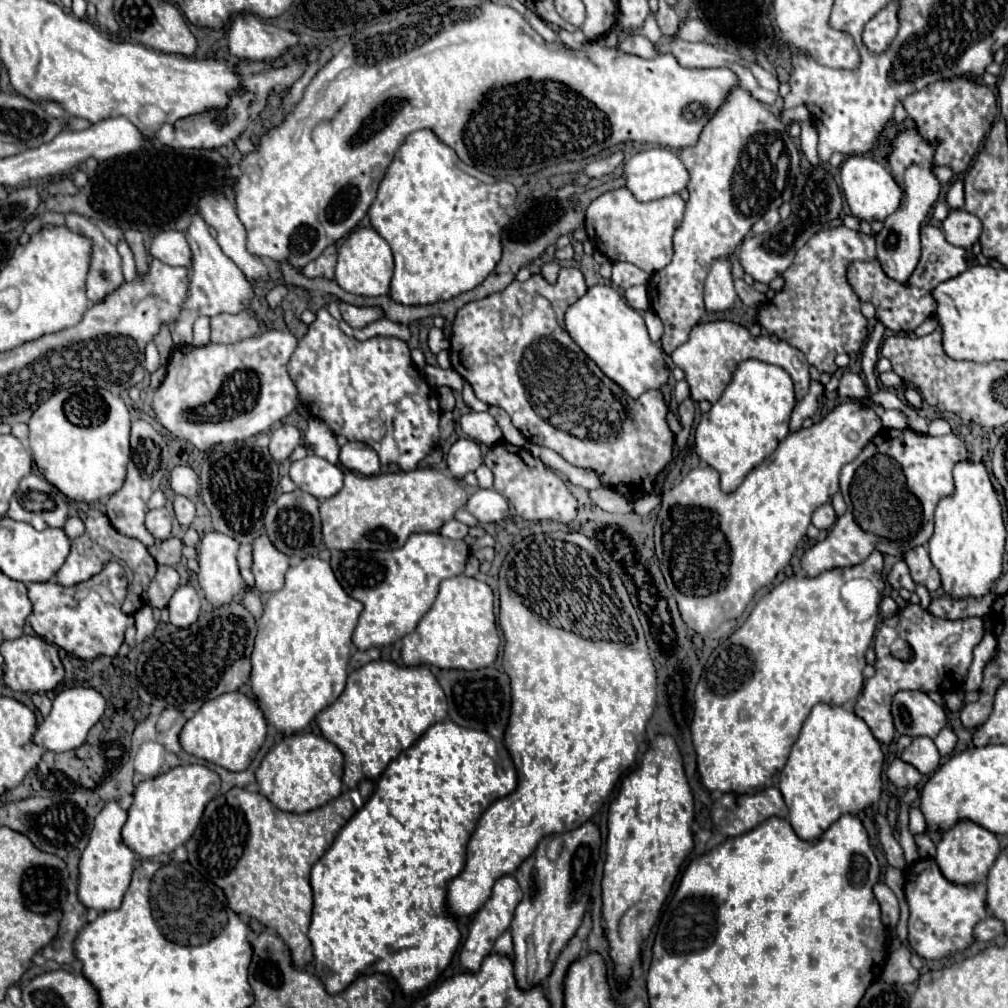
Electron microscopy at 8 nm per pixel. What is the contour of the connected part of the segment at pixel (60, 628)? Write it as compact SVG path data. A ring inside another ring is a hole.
M107 562L99 574L69 588L49 580L43 584L27 584L27 590L33 602L33 612L29 616L33 630L47 642L79 658L93 660L97 656L117 656L123 644L125 628L133 626L133 616L121 610L127 590L127 576L119 562Z

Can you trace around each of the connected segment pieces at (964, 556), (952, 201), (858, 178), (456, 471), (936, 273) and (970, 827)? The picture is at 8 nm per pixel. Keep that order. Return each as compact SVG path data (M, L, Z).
M959 462L953 470L955 494L943 498L935 512L935 534L929 540L929 558L941 574L941 586L951 598L981 598L1003 570L1007 526L997 494L983 462Z
M961 178L951 184L945 200L947 200L947 204L949 204L951 210L961 210L961 208L963 208L965 200L963 200L963 180L961 180Z
M849 156L843 166L841 166L841 182L843 182L843 194L845 200L853 212L853 216L857 216L859 220L865 222L875 222L875 220L885 220L887 216L891 216L901 202L901 186L897 184L897 180L891 176L891 172L875 162L873 158L867 156Z
M461 438L457 440L451 450L447 452L447 466L451 474L461 480L467 472L475 472L483 464L481 458L481 448L475 440L471 438Z
M931 224L921 228L921 260L909 278L909 284L897 284L881 270L877 260L871 262L855 262L849 266L849 282L859 294L863 302L873 302L877 308L877 320L885 324L885 328L893 332L913 332L925 318L933 316L937 310L937 302L933 300L933 288L961 272L967 270L967 252L949 244L943 232Z
M959 822L955 828L941 834L941 842L937 844L935 862L949 882L971 886L971 884L983 882L987 878L999 852L1001 852L1001 848L999 848L995 834L991 834L989 830L985 830L973 822Z

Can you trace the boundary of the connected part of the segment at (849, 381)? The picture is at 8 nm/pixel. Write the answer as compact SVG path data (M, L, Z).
M845 372L841 376L841 384L839 384L839 396L847 396L847 398L853 398L853 400L863 400L867 398L869 394L869 388L865 386L865 382L853 374L853 372Z

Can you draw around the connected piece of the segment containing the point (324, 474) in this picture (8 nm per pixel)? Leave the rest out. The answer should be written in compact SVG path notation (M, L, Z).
M307 454L303 460L293 462L289 474L297 488L309 492L317 500L335 496L343 486L343 470L315 454Z

